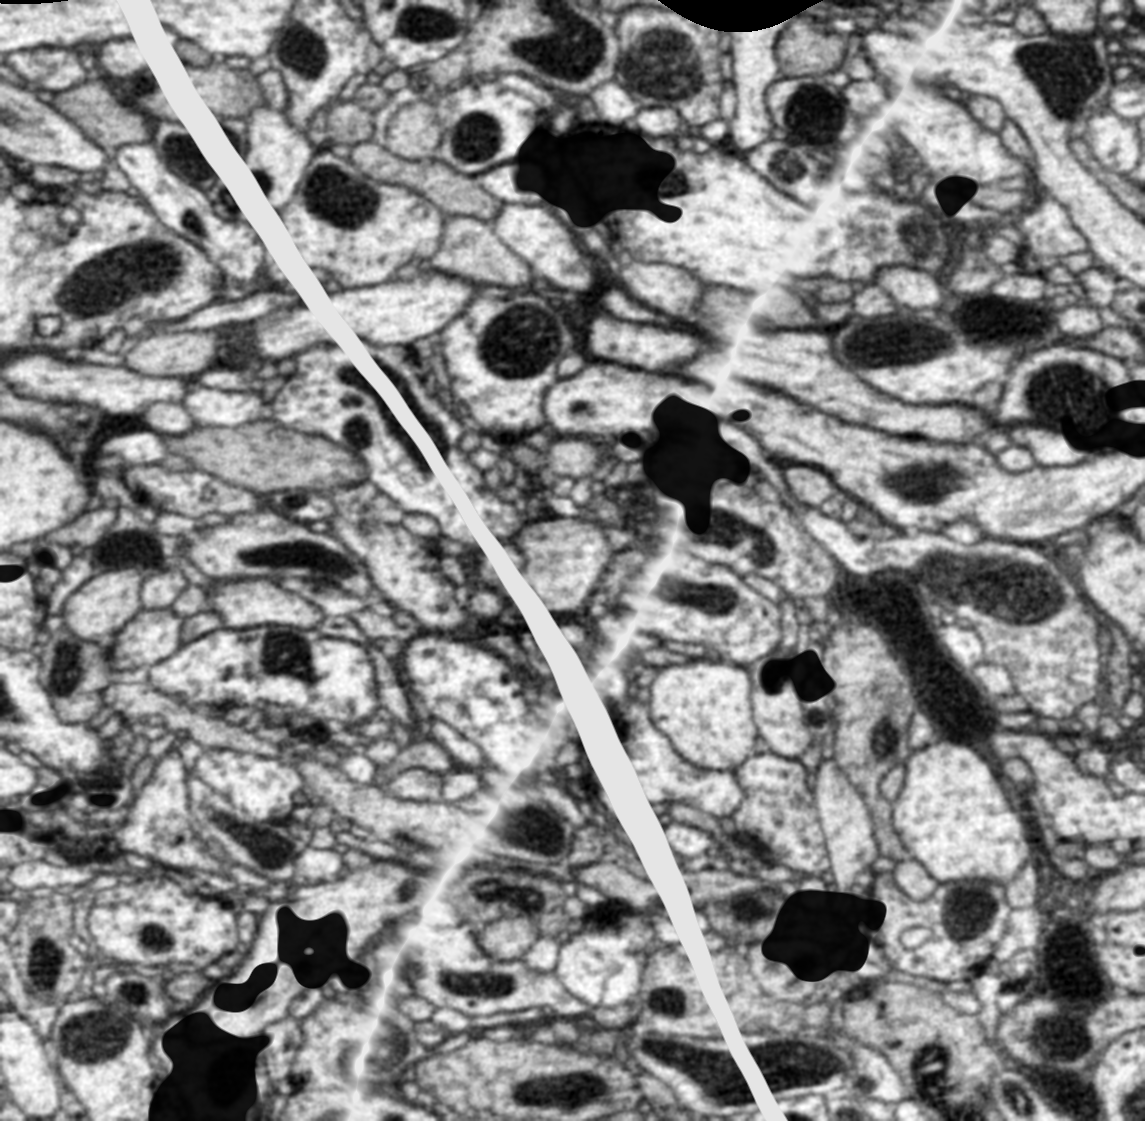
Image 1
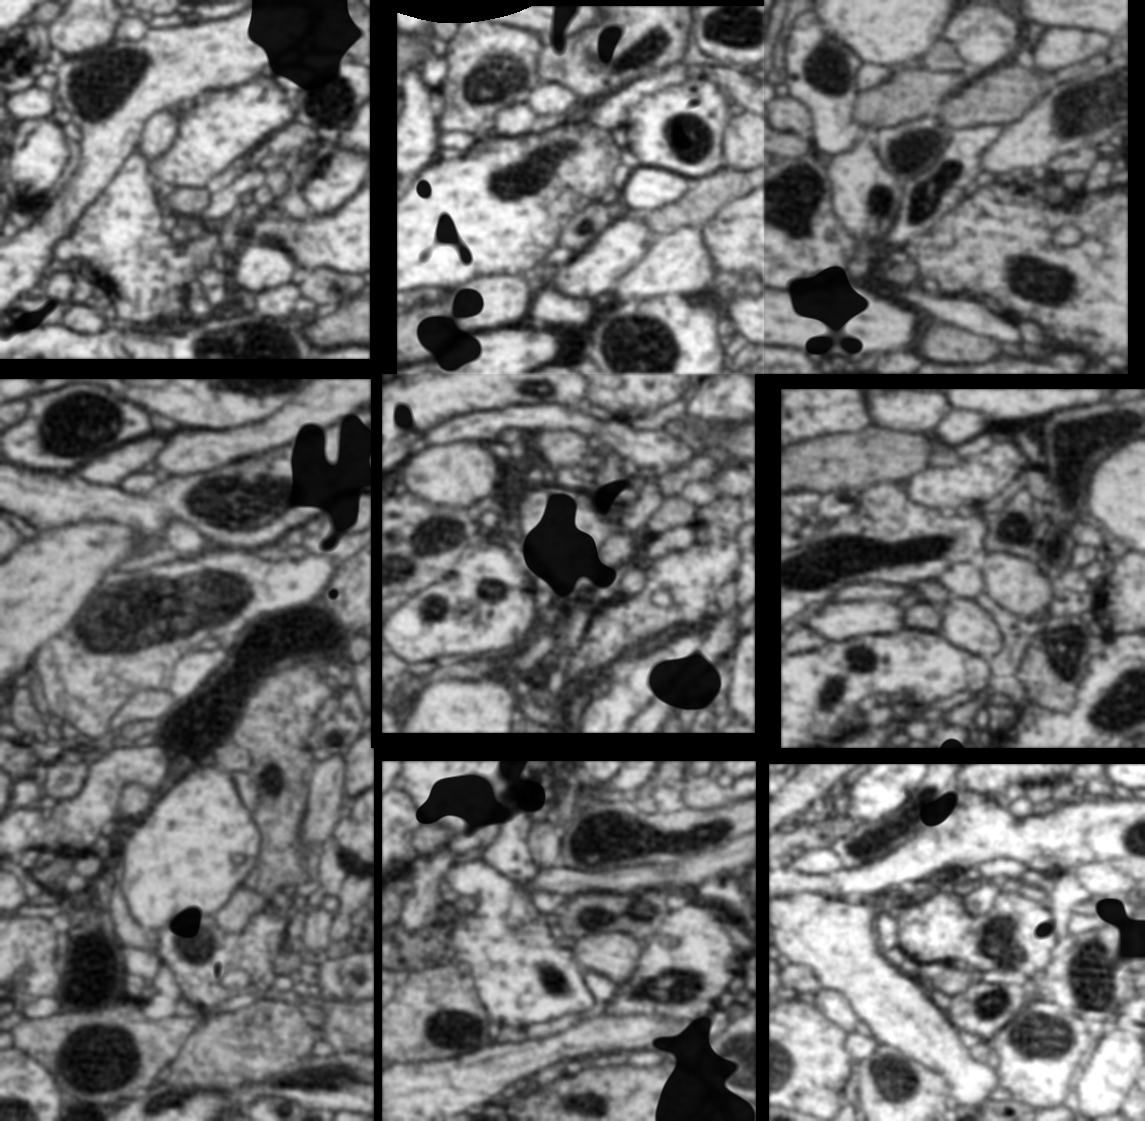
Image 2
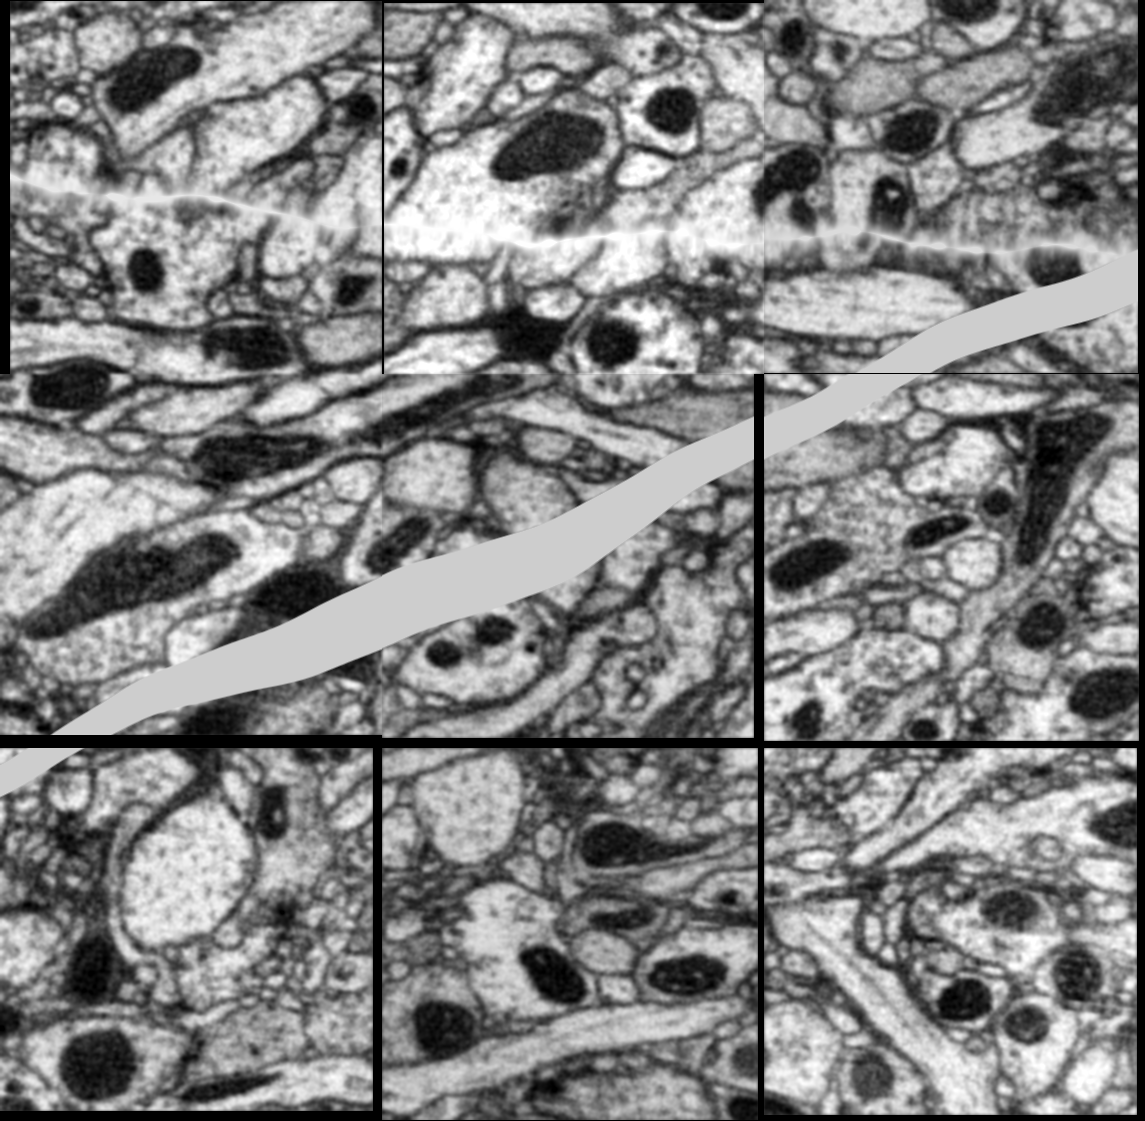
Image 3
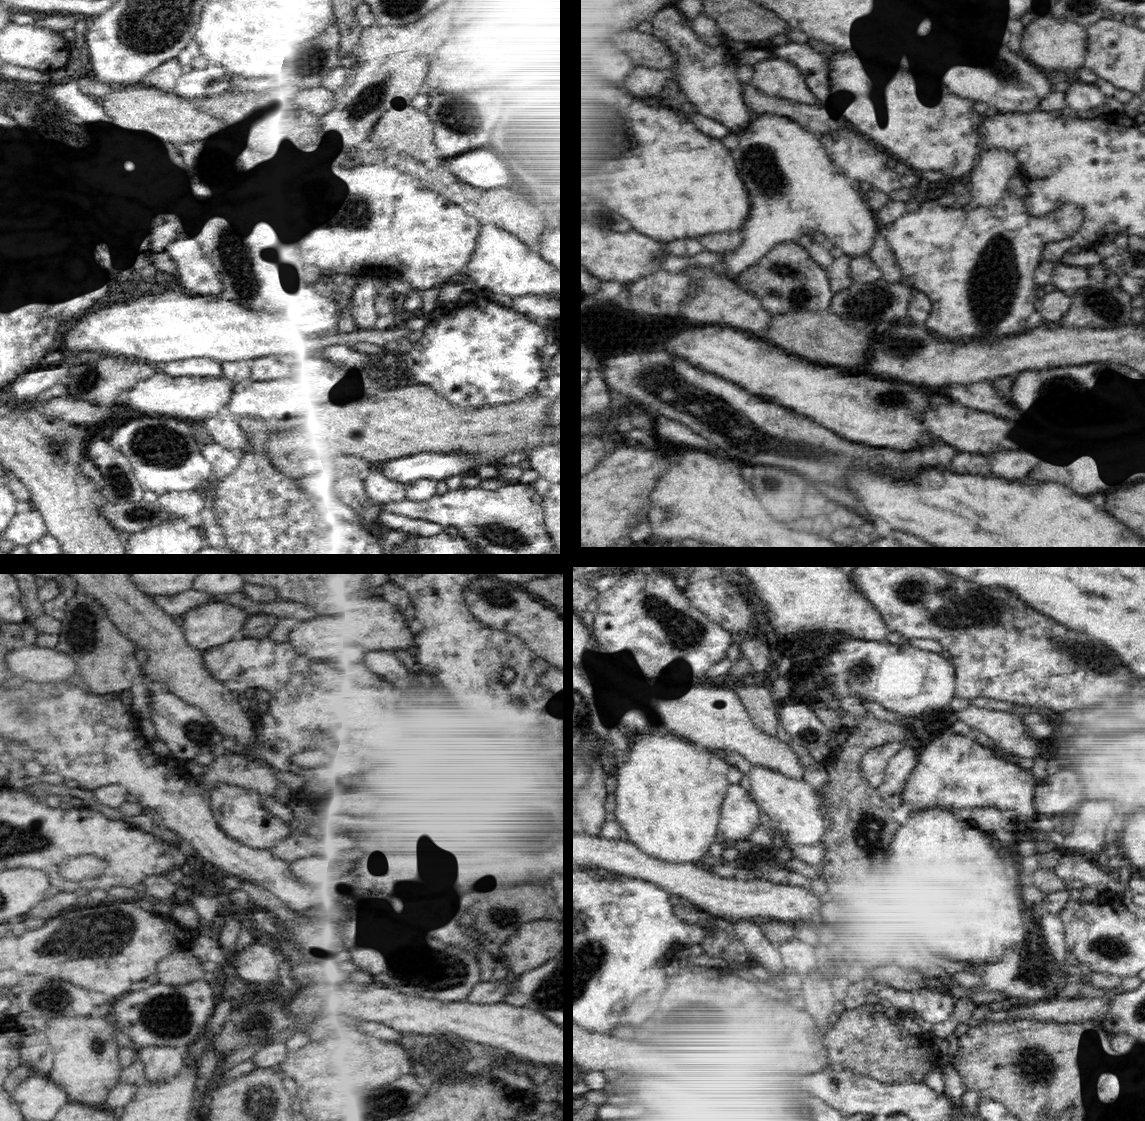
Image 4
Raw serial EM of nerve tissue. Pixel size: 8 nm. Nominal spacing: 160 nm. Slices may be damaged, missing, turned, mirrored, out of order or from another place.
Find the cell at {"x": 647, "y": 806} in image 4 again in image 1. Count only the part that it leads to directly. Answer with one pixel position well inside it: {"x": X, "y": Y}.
{"x": 704, "y": 705}

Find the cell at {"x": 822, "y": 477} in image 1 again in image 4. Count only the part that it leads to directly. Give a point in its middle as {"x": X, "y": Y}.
{"x": 782, "y": 492}

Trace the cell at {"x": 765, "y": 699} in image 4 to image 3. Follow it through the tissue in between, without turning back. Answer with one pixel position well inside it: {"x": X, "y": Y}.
{"x": 400, "y": 724}

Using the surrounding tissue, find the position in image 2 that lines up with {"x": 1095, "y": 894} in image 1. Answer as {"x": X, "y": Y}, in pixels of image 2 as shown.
{"x": 59, "y": 909}

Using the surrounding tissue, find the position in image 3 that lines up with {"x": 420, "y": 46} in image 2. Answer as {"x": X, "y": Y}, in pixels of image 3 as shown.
{"x": 409, "y": 36}

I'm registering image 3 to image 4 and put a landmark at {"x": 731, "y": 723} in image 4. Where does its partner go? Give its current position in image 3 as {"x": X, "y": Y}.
{"x": 413, "y": 753}

